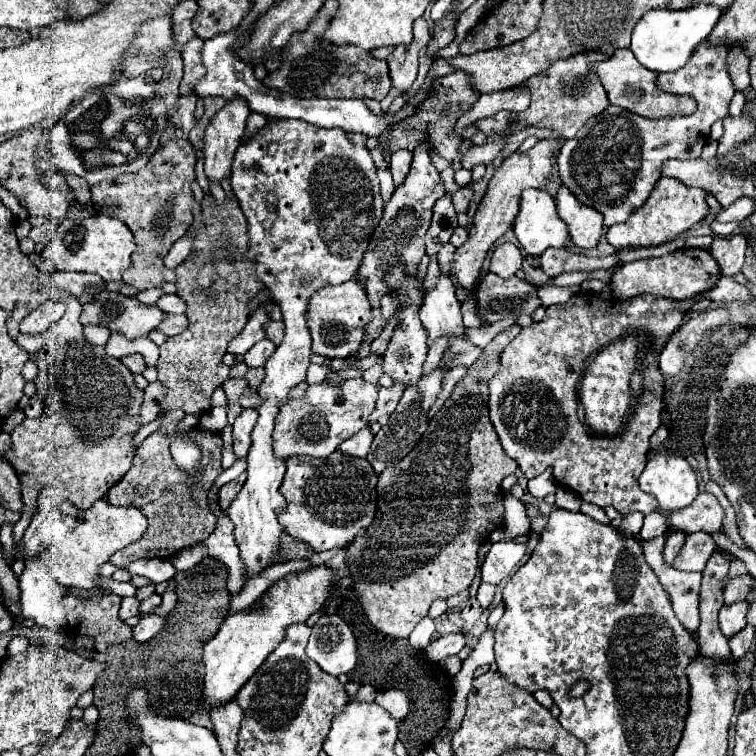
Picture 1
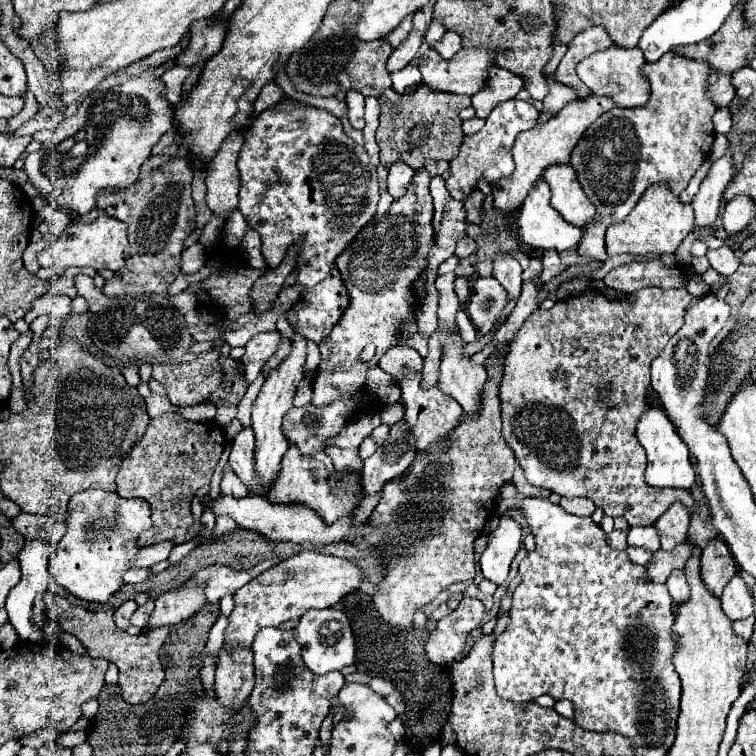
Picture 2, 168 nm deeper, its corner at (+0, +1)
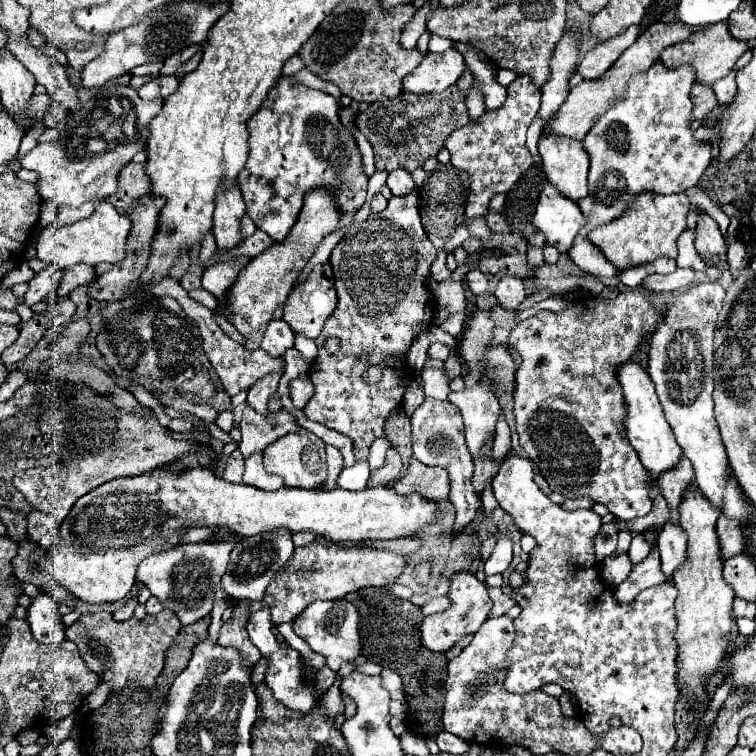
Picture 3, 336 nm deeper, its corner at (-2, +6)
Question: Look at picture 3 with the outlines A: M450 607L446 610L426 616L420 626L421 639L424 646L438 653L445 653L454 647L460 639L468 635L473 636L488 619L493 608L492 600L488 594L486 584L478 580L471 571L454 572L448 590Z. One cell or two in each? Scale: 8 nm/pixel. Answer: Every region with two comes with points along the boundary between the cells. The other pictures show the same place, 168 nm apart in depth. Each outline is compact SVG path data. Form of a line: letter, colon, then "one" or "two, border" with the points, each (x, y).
A: one

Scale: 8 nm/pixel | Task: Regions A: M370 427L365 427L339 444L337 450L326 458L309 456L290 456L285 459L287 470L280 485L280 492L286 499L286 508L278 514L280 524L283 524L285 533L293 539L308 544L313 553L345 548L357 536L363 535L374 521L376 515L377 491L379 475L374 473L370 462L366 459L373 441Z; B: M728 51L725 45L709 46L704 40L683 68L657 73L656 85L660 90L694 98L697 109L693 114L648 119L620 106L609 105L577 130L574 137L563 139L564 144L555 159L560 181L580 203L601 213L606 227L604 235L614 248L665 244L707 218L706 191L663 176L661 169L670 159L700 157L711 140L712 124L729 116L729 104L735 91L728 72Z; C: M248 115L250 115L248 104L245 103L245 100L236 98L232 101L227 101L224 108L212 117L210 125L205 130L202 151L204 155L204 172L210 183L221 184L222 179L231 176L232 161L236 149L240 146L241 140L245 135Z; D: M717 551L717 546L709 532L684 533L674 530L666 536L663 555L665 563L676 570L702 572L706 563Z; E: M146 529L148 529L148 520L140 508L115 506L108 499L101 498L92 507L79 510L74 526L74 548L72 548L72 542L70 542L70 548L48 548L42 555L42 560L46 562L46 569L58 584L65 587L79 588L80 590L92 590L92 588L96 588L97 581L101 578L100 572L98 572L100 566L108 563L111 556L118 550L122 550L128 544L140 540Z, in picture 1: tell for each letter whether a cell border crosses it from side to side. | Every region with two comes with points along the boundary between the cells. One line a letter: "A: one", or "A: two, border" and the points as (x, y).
A: two, border (337, 450), (344, 454), (365, 459)
B: two, border (661, 174), (653, 184), (650, 193), (642, 205), (624, 221), (606, 228)
C: one
D: two, border (687, 535), (679, 550), (671, 564)
E: one

